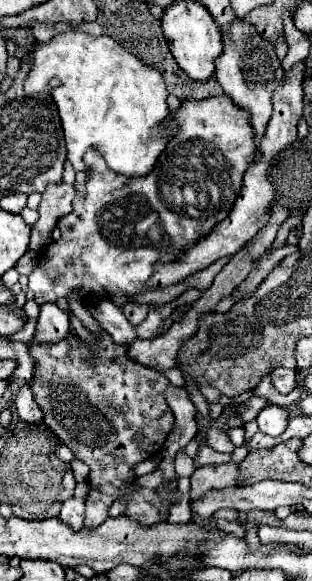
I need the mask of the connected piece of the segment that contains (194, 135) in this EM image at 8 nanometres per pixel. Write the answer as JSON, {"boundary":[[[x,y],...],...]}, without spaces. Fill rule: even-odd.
{"boundary":[[[220,95],[202,101],[184,101],[180,111],[174,113],[174,119],[178,121],[180,133],[170,139],[158,157],[156,167],[144,177],[124,177],[114,173],[94,149],[84,155],[84,163],[90,171],[76,173],[74,211],[58,221],[62,237],[42,251],[38,267],[28,277],[28,289],[34,293],[38,305],[56,303],[72,289],[84,289],[88,293],[108,295],[118,307],[122,307],[130,301],[132,293],[144,293],[148,289],[146,281],[150,279],[156,261],[174,261],[186,245],[208,235],[216,223],[228,217],[242,189],[242,177],[256,151],[250,113],[234,105],[228,95]]]}

